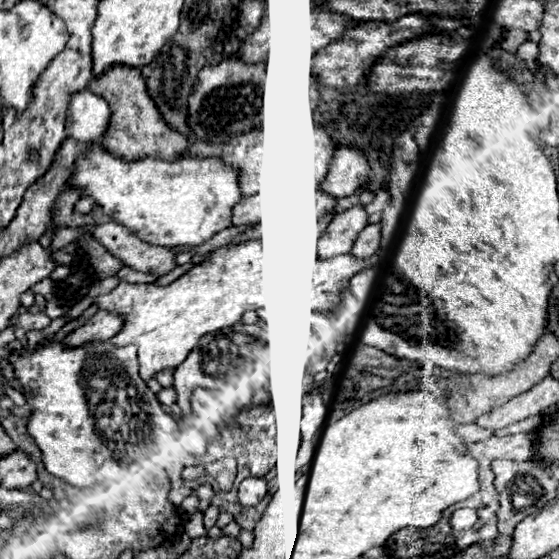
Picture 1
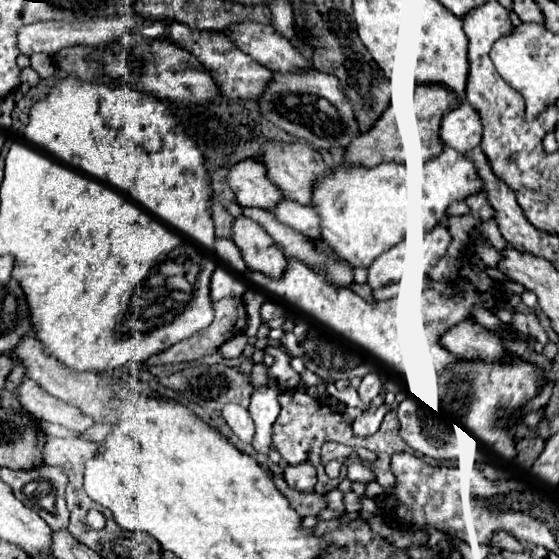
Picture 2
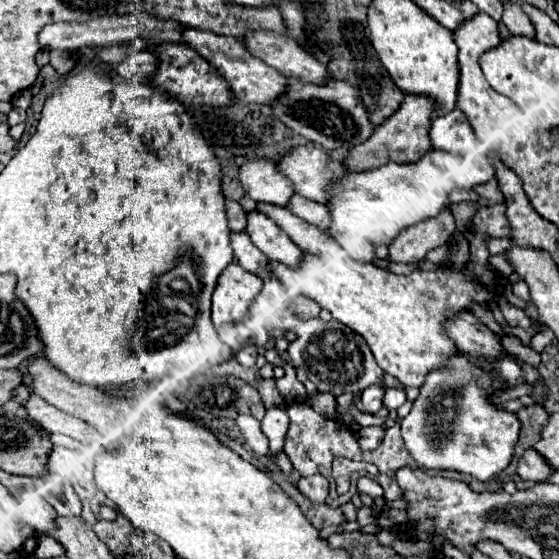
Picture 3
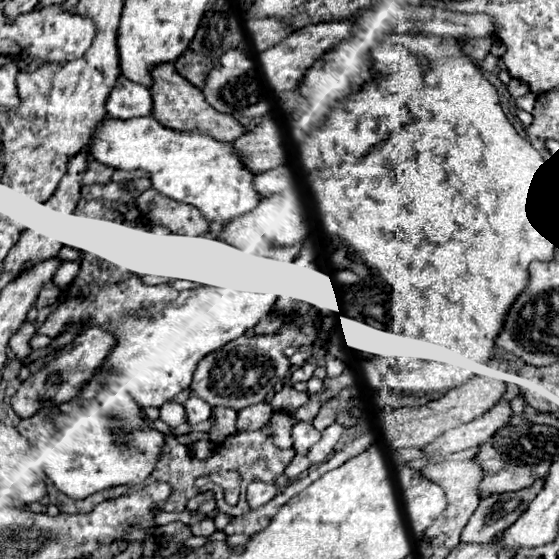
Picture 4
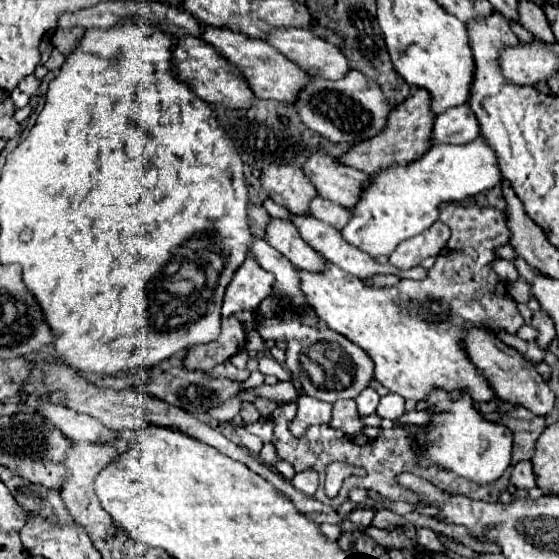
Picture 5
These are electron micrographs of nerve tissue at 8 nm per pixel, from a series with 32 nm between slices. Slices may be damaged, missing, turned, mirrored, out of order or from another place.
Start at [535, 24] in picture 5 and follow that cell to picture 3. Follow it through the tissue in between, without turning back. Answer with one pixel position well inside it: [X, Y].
[518, 22]

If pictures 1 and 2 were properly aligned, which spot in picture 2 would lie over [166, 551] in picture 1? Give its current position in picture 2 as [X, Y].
[395, 534]

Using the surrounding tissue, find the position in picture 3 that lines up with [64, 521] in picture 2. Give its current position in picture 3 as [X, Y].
[73, 510]

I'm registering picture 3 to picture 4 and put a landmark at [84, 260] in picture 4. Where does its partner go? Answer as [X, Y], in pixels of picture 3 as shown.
[489, 252]

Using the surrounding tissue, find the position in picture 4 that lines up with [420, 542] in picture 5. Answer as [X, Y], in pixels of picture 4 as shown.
[140, 553]

